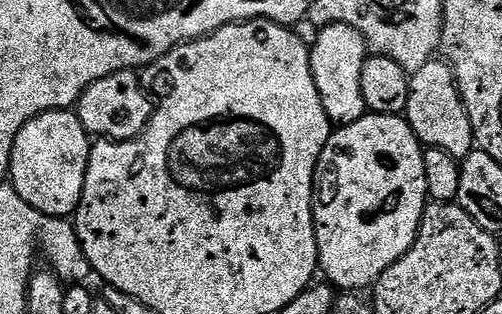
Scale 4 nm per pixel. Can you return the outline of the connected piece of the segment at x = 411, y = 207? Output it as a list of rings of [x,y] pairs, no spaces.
[[[365,114],[353,124],[337,127],[316,163],[312,189],[312,217],[320,259],[318,268],[322,276],[324,272],[323,279],[329,285],[345,288],[348,292],[356,292],[359,288],[371,289],[383,272],[390,270],[394,262],[411,250],[428,203],[424,148],[403,115]]]

